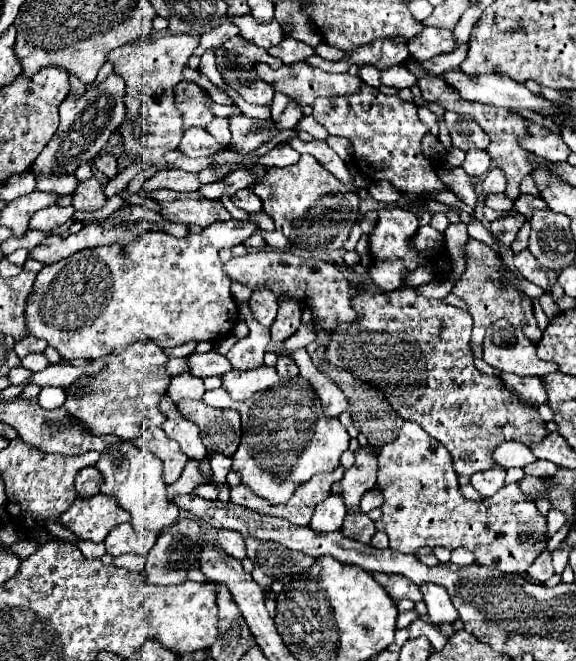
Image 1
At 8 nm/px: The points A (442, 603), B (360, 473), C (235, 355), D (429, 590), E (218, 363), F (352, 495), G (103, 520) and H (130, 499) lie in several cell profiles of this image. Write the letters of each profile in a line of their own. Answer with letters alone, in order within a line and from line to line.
A D
B F
C
E
G
H

